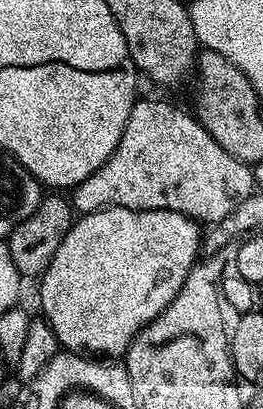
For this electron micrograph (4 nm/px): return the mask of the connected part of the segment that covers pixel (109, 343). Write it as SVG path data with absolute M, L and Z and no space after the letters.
M99 208L96 212L81 215L62 238L58 250L54 250L50 266L46 266L39 277L43 319L54 330L61 349L73 354L123 357L130 342L144 329L144 325L158 318L158 314L170 306L178 290L182 290L182 282L186 282L201 252L201 225L189 216L165 208L149 212L129 208Z

